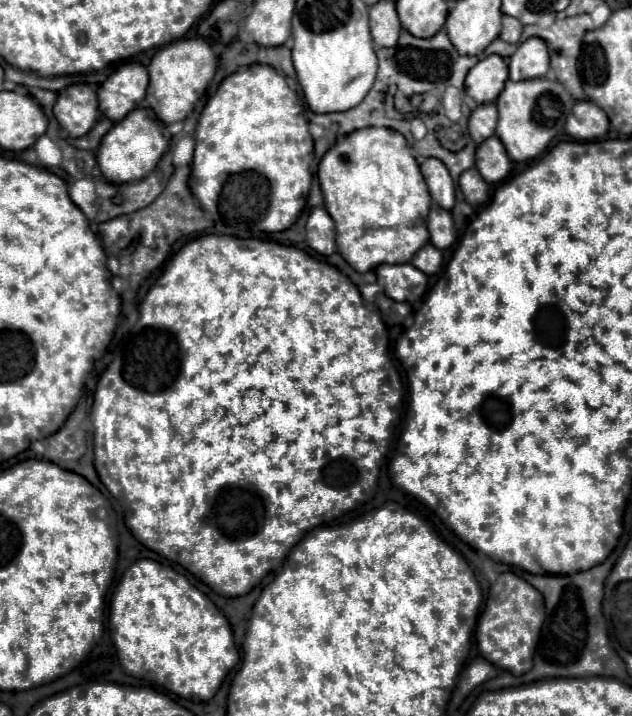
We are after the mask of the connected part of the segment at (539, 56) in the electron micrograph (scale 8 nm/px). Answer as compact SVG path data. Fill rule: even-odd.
M540 37L526 39L508 61L512 81L546 77L548 67L550 67L548 47Z

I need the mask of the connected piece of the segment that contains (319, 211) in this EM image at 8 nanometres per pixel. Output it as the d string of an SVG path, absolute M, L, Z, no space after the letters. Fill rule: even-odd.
M316 207L310 211L308 223L306 223L306 235L308 235L306 241L314 251L322 255L332 255L336 251L334 221L324 207Z

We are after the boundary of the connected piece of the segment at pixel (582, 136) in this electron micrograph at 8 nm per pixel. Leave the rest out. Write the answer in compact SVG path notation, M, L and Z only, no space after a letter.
M578 101L566 119L564 131L576 141L592 141L604 137L608 125L608 117L598 105L592 101Z

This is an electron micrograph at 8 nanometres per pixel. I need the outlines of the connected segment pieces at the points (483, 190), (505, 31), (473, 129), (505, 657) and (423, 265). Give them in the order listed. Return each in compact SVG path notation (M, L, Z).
M476 167L464 171L460 175L458 185L460 185L460 189L470 205L484 205L490 199L490 187L482 179L482 175L476 171Z
M504 15L502 17L502 33L500 33L500 39L506 41L506 43L518 43L518 39L522 35L522 29L524 29L524 25L518 19L512 19L510 15Z
M478 105L468 121L470 137L480 145L484 139L492 137L496 129L496 105Z
M510 571L500 573L496 583L490 587L486 607L478 619L478 627L474 633L480 655L516 677L528 673L532 669L532 653L540 637L544 615L544 597L538 589L534 589L528 581L516 577Z
M426 243L410 261L414 267L420 267L420 271L424 271L426 275L432 275L436 271L440 271L442 267L442 253L440 249L432 247L432 243Z

